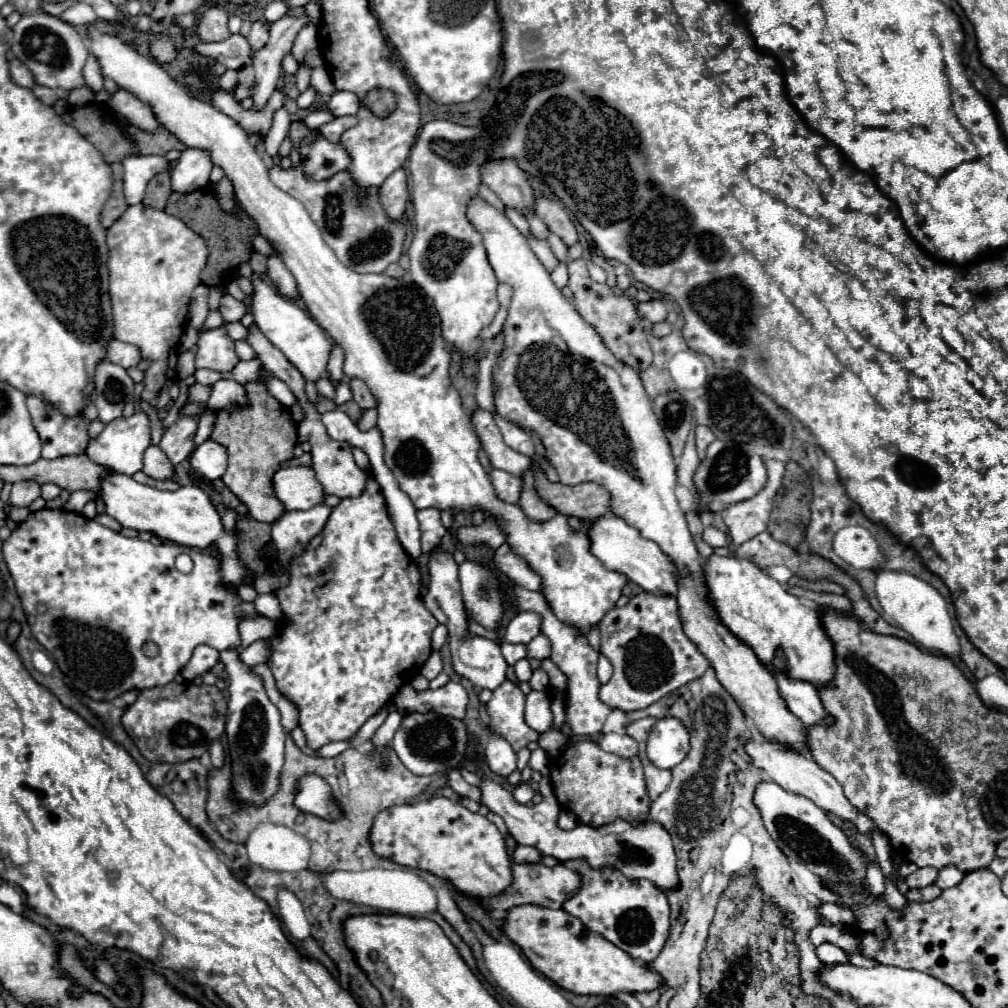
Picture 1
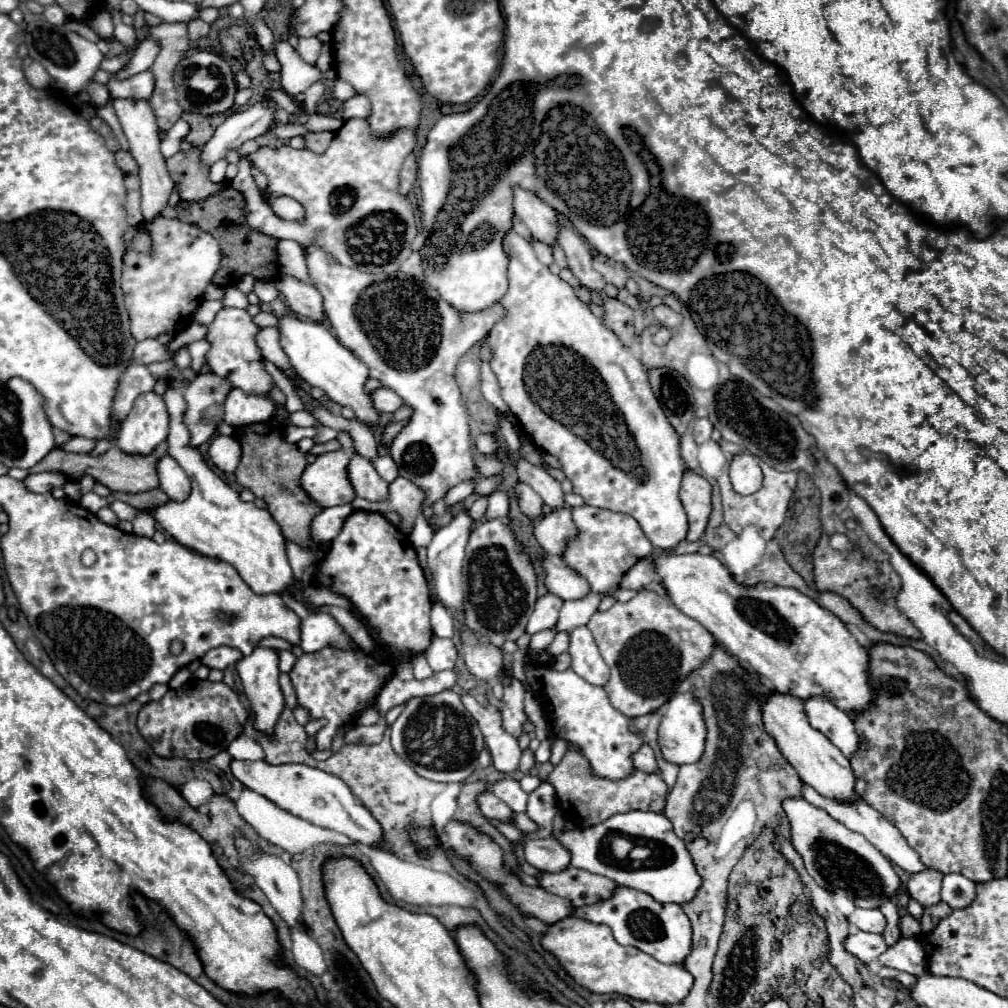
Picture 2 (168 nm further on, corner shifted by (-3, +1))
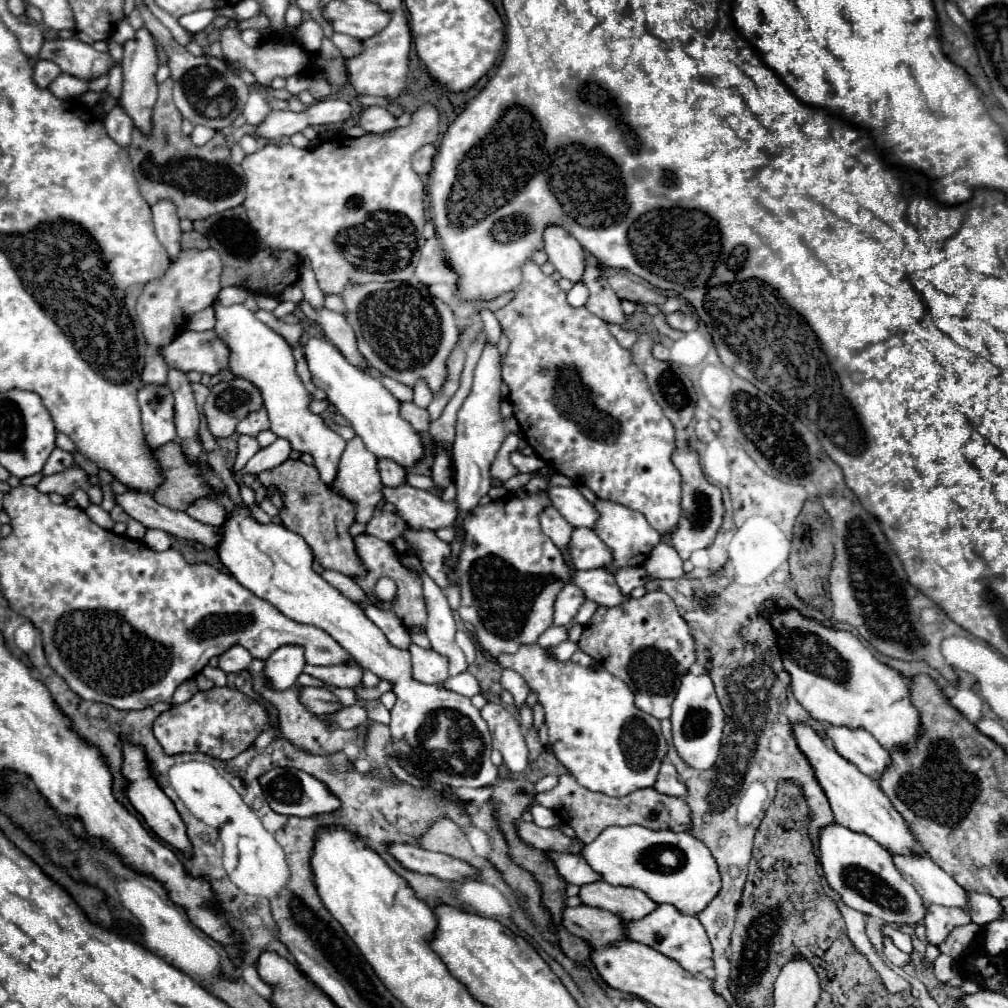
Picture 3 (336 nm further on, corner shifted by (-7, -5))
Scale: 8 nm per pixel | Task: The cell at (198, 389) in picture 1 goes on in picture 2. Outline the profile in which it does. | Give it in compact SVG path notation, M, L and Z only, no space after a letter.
M197 374L197 378L185 388L183 398L187 410L183 424L189 430L189 444L201 446L213 434L223 420L223 402L233 386L217 374Z

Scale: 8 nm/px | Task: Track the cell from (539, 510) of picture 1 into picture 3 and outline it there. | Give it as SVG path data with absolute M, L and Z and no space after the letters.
M575 528L571 536L571 560L577 570L609 568L613 564L613 554L609 546L591 530Z

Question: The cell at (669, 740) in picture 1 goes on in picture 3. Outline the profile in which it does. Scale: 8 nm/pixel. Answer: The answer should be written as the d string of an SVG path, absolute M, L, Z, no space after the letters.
M705 670L701 674L687 672L681 678L681 686L673 700L671 722L673 722L673 744L679 752L679 756L697 770L711 768L715 764L719 748L721 748L725 712L723 712L721 704L717 702L717 694L715 694L715 686L713 686L709 670Z

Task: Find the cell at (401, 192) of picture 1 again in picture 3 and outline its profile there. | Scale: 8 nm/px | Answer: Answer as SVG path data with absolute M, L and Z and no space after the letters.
M433 144L421 146L421 148L415 152L415 156L413 156L413 170L415 170L417 174L427 174L427 172L431 172L433 156L435 156L435 146L433 146Z

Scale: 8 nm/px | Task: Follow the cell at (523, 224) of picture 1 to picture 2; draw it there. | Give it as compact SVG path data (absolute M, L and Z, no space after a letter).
M531 240L531 244L533 244L533 248L535 248L535 252L537 252L537 258L543 262L543 264L553 264L553 256L551 256L551 248L547 246L547 244L543 244L543 242L539 242L539 240Z

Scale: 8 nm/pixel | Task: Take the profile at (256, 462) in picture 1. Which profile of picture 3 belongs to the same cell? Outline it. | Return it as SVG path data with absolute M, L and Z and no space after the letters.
M289 458L281 466L261 472L257 478L263 486L273 486L283 492L283 510L279 514L283 526L305 538L305 542L311 546L315 558L321 562L323 568L341 572L349 578L365 574L365 566L361 566L353 536L349 534L349 528L355 522L353 504L347 498L337 498L337 494L325 482L321 482L315 466L307 466L301 460Z

